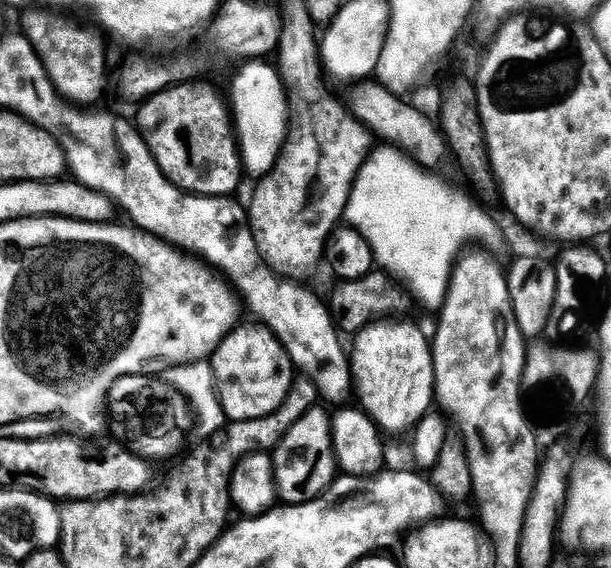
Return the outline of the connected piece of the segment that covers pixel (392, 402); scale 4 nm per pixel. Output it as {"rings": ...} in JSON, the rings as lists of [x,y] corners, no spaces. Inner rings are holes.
{"rings":[[[383,320],[365,326],[353,339],[354,352],[349,355],[356,398],[383,431],[417,427],[417,422],[436,402],[431,339],[420,327],[398,321],[402,320]]]}

